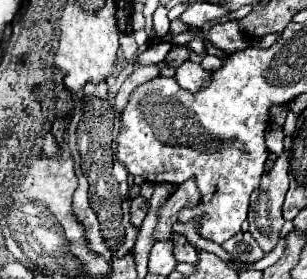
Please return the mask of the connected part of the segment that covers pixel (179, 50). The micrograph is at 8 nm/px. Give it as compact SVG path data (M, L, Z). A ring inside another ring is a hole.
M173 46L171 48L171 52L167 54L167 58L165 58L165 62L167 62L167 66L171 66L171 68L177 68L183 60L187 60L189 58L189 48L185 48L185 46Z

